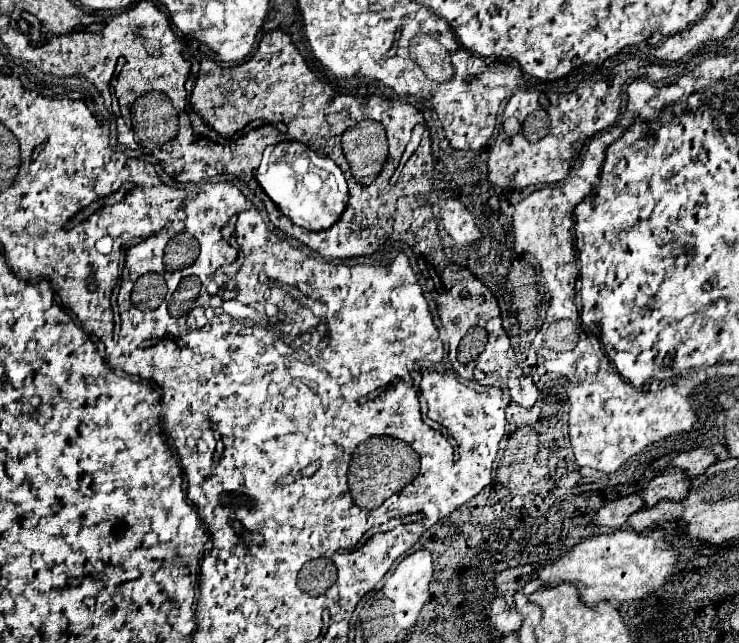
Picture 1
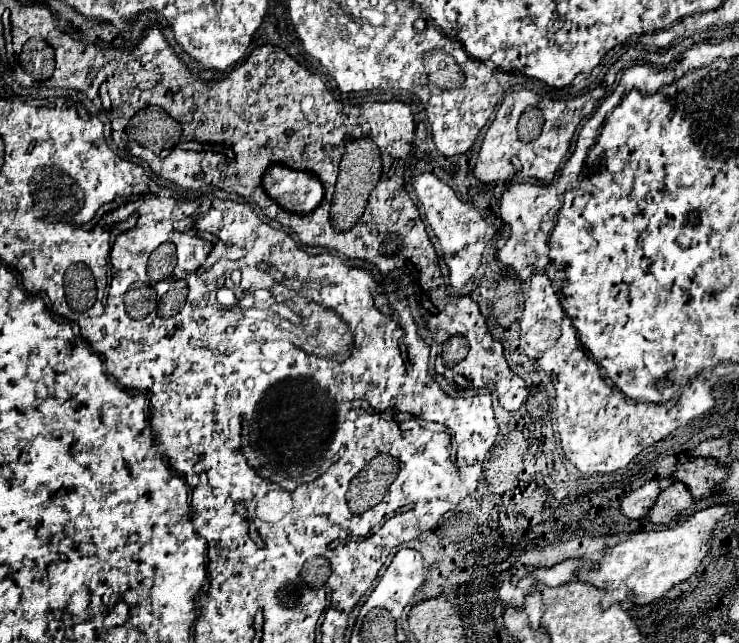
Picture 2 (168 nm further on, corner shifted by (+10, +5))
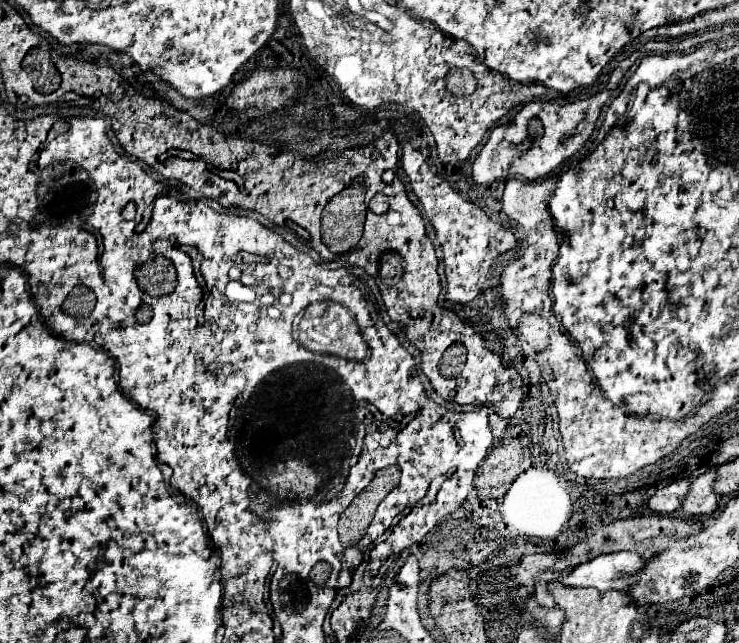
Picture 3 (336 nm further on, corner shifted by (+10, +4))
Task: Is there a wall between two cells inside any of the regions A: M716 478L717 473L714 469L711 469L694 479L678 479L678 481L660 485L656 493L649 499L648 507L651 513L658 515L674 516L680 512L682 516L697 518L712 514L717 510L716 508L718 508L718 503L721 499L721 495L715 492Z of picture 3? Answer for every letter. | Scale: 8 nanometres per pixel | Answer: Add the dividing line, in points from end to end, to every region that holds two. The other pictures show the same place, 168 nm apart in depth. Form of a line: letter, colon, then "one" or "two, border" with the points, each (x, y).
A: two, border (691, 479), (690, 488), (681, 503), (680, 511)

